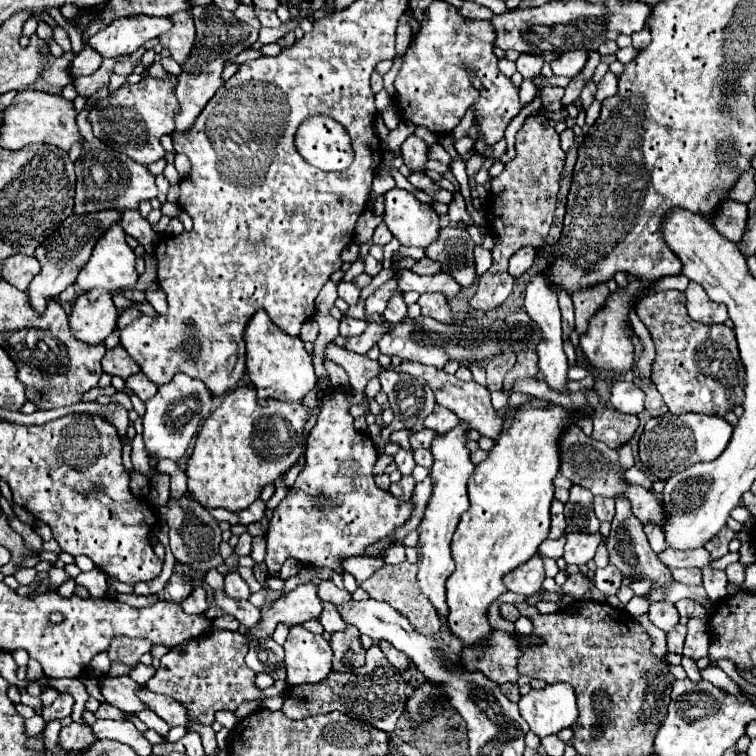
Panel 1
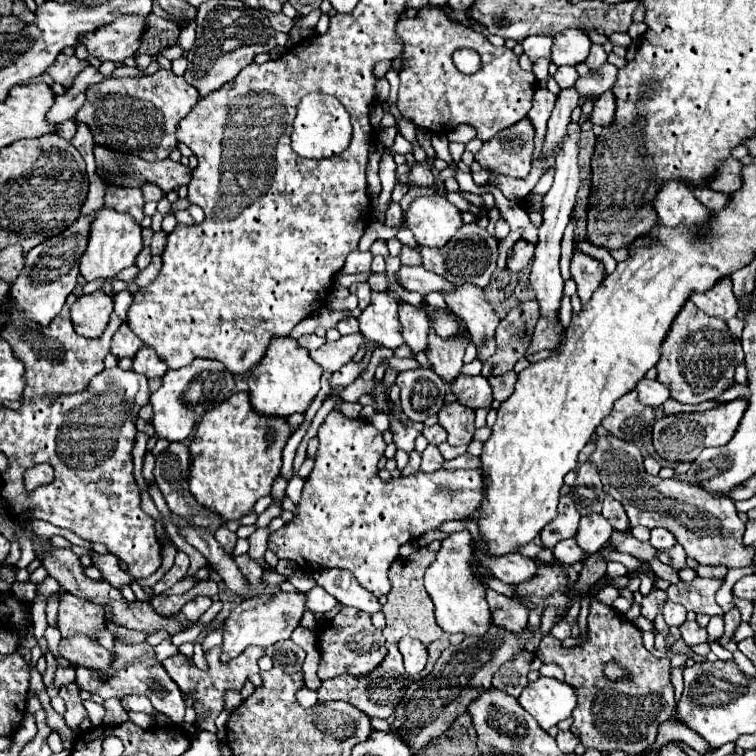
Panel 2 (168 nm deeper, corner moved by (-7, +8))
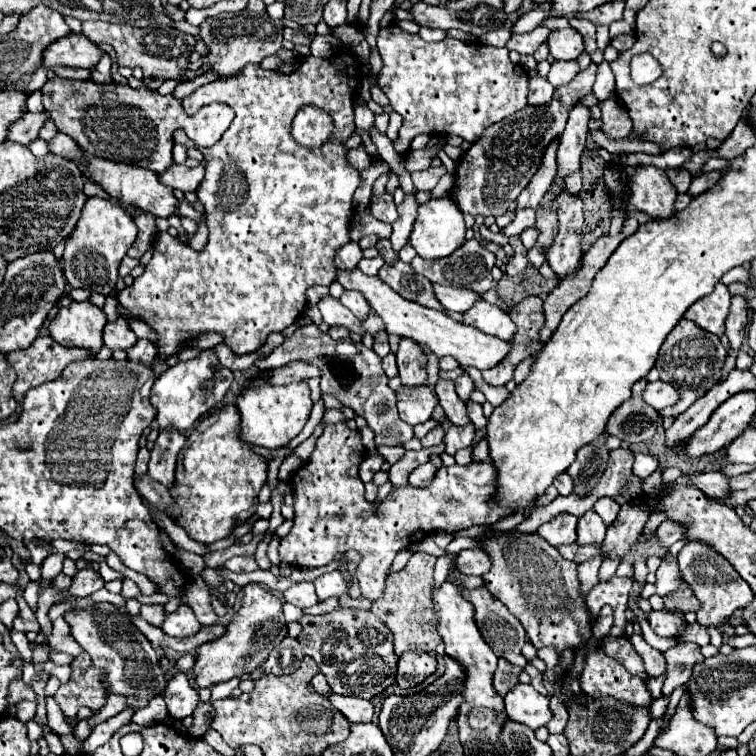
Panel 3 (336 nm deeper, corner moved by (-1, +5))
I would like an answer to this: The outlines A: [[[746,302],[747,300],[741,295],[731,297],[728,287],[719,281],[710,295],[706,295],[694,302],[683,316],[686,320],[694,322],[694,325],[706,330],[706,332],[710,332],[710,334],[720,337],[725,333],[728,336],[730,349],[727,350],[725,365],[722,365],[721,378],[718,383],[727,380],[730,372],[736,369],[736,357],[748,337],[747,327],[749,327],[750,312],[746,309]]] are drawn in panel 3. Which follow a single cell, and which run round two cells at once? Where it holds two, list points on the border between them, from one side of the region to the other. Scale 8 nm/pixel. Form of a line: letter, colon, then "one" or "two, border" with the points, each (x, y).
A: two, border (731, 297), (728, 313), (724, 321), (725, 332)

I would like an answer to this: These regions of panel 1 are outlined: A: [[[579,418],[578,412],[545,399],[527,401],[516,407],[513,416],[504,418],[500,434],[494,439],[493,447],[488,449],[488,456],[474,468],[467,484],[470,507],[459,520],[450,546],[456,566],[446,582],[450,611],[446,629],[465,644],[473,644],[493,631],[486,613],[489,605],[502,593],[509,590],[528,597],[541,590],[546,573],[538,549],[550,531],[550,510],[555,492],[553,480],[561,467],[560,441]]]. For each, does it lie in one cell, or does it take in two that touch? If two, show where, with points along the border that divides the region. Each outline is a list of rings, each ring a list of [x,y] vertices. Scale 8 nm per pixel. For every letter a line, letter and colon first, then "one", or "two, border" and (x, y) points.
A: two, border (538, 553), (535, 553), (510, 570), (502, 578), (507, 590)

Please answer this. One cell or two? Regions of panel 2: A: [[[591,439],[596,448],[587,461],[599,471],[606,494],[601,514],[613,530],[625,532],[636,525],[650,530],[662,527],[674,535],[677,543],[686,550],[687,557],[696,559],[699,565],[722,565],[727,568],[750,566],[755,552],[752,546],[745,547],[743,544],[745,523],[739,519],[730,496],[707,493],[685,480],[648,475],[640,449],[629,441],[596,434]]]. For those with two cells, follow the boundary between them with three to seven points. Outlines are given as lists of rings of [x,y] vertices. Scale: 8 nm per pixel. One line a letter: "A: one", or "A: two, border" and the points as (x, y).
A: two, border (606, 495), (611, 495), (623, 507), (630, 526)

